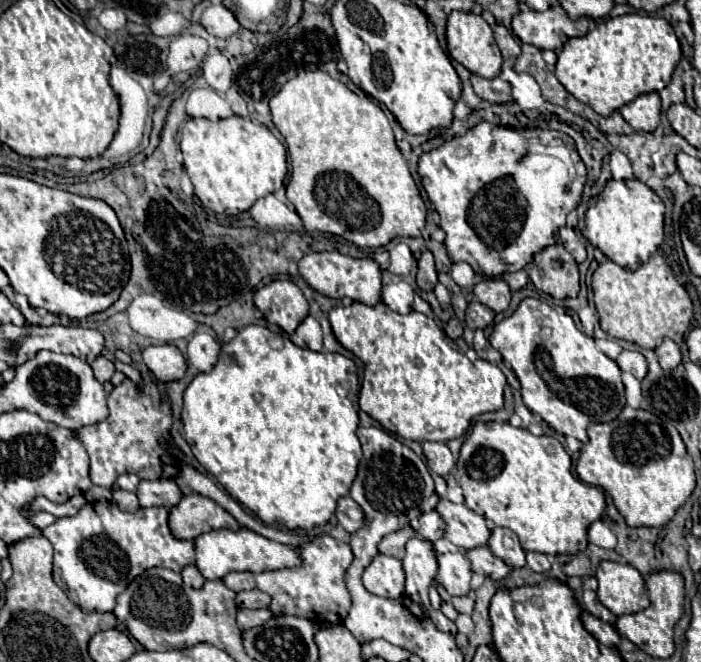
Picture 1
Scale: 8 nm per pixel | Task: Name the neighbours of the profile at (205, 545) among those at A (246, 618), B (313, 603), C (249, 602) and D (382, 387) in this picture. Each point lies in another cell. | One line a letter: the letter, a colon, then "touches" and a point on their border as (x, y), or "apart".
A: apart
B: touches (268, 570)
C: apart
D: apart

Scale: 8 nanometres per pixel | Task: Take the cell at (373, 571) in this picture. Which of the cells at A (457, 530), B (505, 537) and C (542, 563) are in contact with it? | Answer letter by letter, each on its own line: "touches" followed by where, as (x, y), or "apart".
A: apart
B: apart
C: apart

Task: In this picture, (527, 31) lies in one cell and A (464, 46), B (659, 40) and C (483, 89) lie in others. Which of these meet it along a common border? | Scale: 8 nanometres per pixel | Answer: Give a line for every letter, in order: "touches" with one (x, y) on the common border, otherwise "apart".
A: apart
B: touches (563, 44)
C: apart

